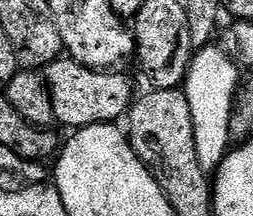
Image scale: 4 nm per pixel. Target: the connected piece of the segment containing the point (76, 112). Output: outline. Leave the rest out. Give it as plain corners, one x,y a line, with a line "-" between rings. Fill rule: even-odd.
61,58
43,69
42,79
48,87
50,102
54,108
54,121
65,124
68,130
85,128
91,124
111,124
119,121
134,103
132,88
124,76
112,76
108,70
85,68
77,60

